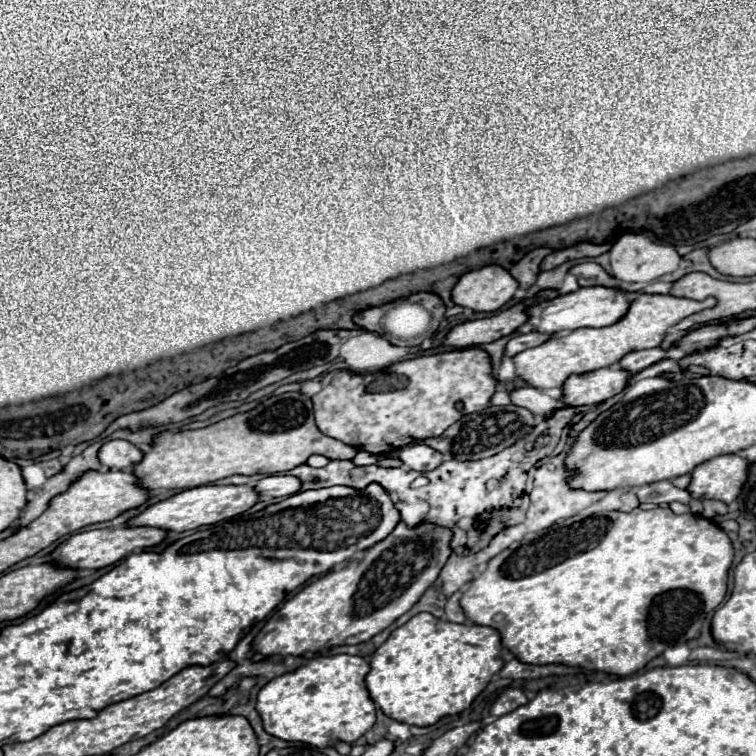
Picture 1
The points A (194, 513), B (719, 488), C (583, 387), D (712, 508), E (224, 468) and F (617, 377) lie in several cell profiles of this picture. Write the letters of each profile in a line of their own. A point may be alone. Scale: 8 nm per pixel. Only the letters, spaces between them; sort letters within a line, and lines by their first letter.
A
B
C F
D
E

